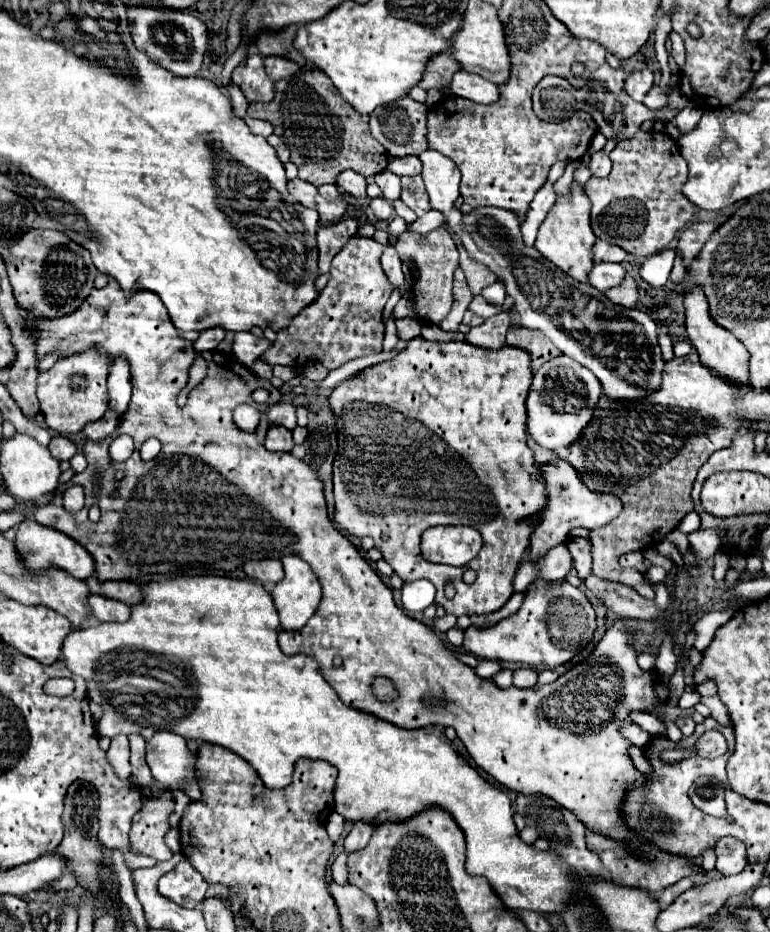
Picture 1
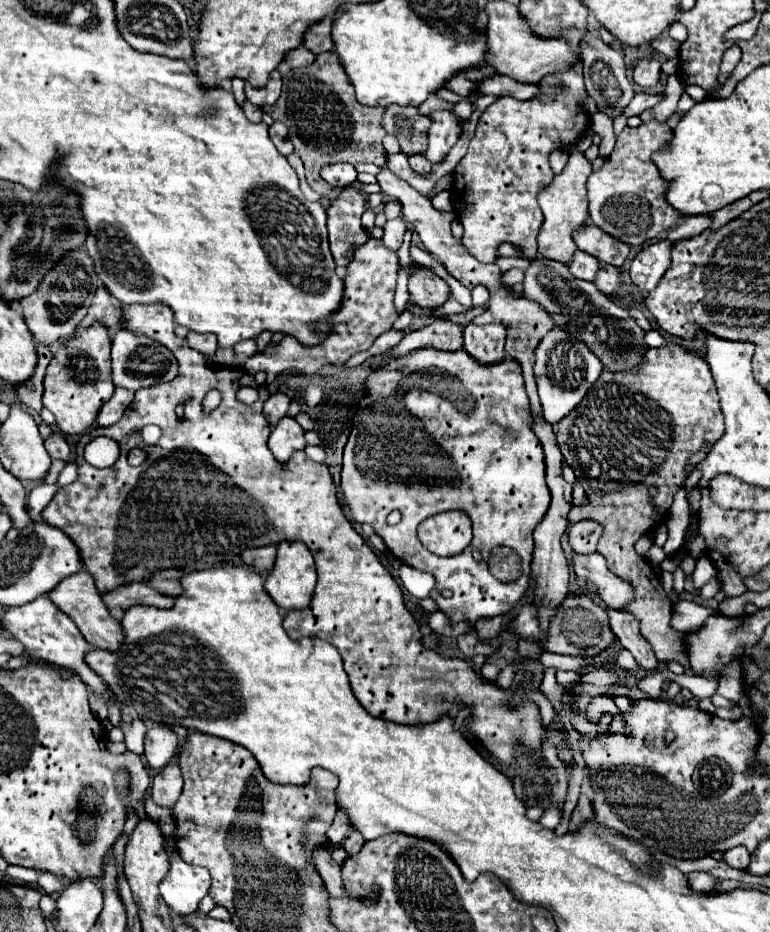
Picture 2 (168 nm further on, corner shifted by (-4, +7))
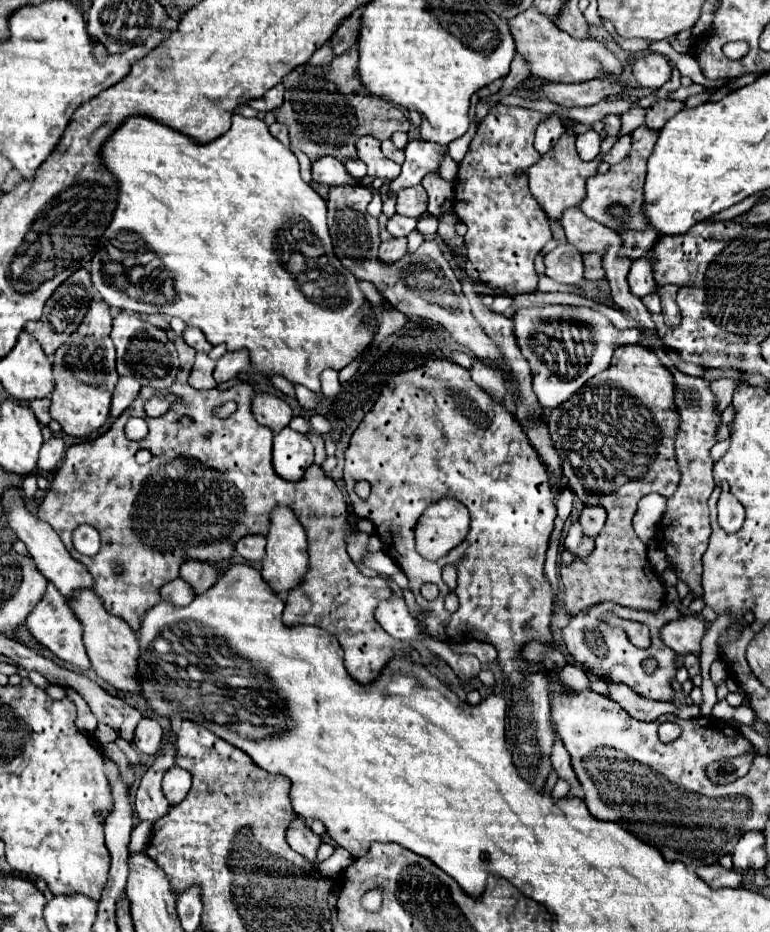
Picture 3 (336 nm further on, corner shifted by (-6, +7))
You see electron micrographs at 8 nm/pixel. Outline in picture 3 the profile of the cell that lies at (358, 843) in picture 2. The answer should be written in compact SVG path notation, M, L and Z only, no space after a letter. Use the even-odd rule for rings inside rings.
M337 847L335 853L333 853L327 861L323 861L323 863L319 865L319 871L321 871L323 875L335 879L335 877L339 877L339 873L343 873L343 869L345 869L351 861L353 861L351 853L347 853L345 849Z

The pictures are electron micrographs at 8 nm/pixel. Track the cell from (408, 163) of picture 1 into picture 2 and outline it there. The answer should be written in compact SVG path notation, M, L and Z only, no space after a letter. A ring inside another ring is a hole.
M409 155L407 161L409 161L409 167L417 173L429 173L431 171L431 163L423 155Z

